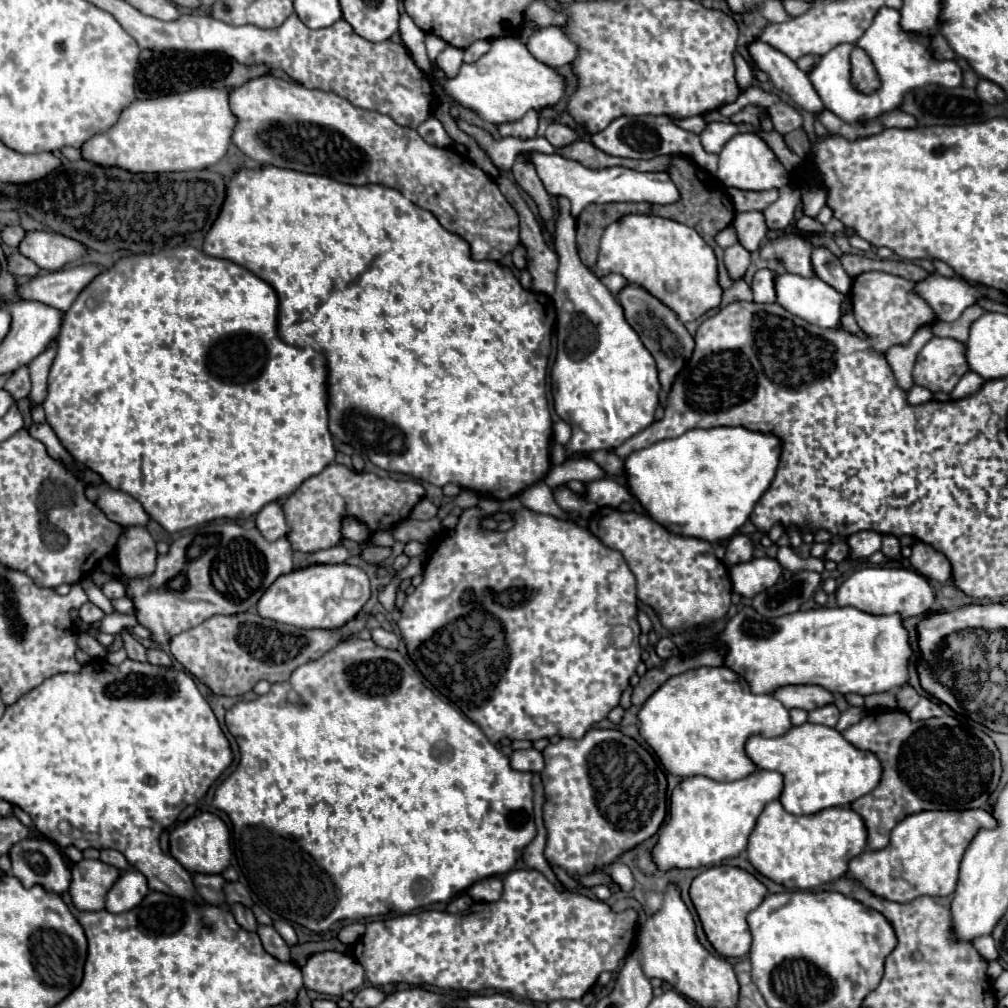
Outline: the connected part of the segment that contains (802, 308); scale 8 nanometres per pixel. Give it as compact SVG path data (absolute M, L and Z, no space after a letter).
M782 273L782 275L776 275L774 283L776 283L776 303L782 305L786 311L812 323L812 325L838 327L840 315L850 309L850 301L816 275L814 277L802 277L802 275Z

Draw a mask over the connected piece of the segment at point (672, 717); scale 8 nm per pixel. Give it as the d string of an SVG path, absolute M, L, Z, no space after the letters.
M698 667L676 677L670 677L638 711L638 731L642 739L654 749L670 775L692 777L704 775L714 781L736 781L756 771L756 765L746 757L744 743L750 735L776 737L792 727L788 709L774 699L774 695L752 695L748 683L726 667Z

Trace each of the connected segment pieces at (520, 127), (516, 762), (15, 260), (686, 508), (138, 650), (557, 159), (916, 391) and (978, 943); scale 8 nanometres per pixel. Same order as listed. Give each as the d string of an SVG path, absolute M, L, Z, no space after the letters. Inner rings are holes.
M528 111L520 121L514 123L500 123L496 125L498 133L502 137L520 137L520 139L528 139L528 137L536 137L536 129L538 129L538 111Z
M522 749L522 751L514 751L510 755L510 765L516 771L530 771L530 773L542 773L544 769L544 759L542 753L536 749Z
M10 253L10 255L6 257L6 261L8 261L10 273L12 273L14 277L20 277L20 275L34 277L34 275L40 273L40 269L38 269L30 259L26 259L26 257L20 255L20 253Z
M714 427L686 431L674 439L662 439L626 457L628 491L646 507L650 519L674 535L696 537L708 543L730 539L750 517L756 501L770 487L780 441L774 435L754 433L742 427Z
M130 635L130 655L128 655L130 659L134 659L134 661L140 661L140 663L146 663L148 661L148 657L146 657L146 649Z
M528 151L528 163L534 163L538 177L542 179L546 191L552 197L568 197L572 201L572 215L574 219L580 215L580 211L590 203L614 203L614 201L646 201L646 203L676 203L680 199L678 189L670 181L666 173L638 173L624 167L610 167L592 171L580 165L578 161L564 159L558 151L552 155L540 153L540 151Z
M914 385L910 391L908 391L908 401L912 405L918 405L918 403L926 403L932 399L932 393L926 389L926 387L918 387Z
M982 935L982 937L978 937L978 939L972 939L972 945L974 945L974 949L976 949L982 957L986 957L988 961L992 961L992 959L998 957L998 951L996 951L996 947L994 947L994 939L992 939L990 935Z

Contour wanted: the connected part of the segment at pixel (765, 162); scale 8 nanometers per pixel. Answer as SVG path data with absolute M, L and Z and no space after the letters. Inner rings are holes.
M738 133L724 145L716 175L726 187L736 187L742 191L766 191L772 187L780 189L788 183L788 171L784 169L784 165L776 159L770 147L752 133Z

